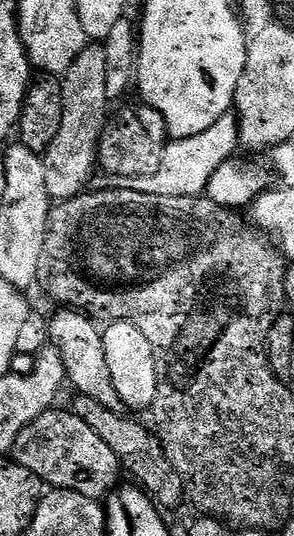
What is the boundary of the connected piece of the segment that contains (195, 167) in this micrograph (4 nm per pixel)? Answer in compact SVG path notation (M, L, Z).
M228 114L217 118L209 130L201 130L201 134L193 134L193 138L172 139L163 152L160 170L157 174L145 177L119 177L108 175L106 187L117 190L137 190L137 194L157 194L169 198L182 196L202 196L207 191L207 184L216 173L217 168L240 151L239 121Z

